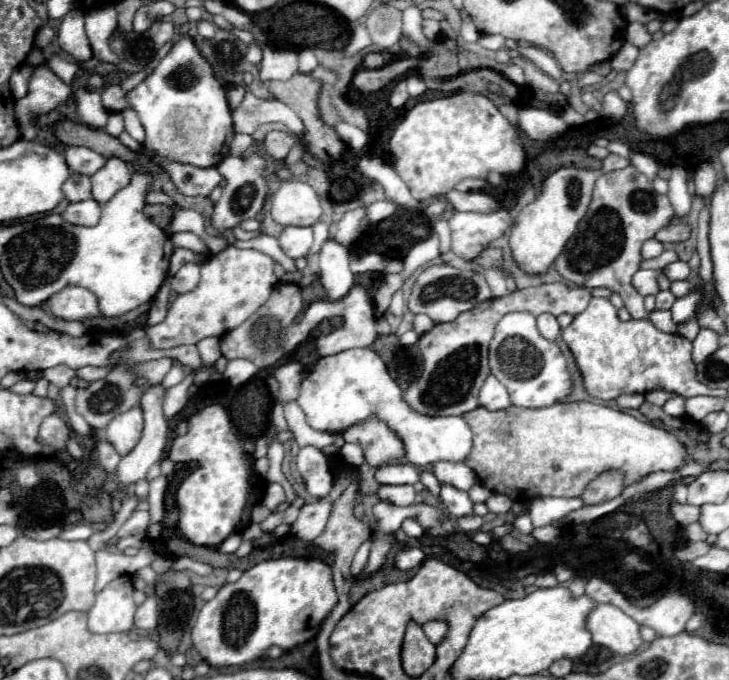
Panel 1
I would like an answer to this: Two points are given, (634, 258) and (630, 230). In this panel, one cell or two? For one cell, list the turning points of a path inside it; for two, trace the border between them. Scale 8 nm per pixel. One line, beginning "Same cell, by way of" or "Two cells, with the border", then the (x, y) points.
Same cell, by way of (630, 244)

